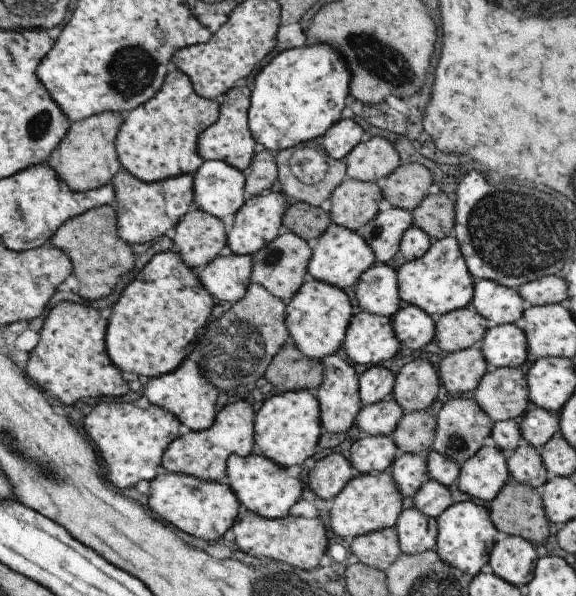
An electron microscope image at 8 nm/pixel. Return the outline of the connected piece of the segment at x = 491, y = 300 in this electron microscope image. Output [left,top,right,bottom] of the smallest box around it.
[471,280,527,326]

